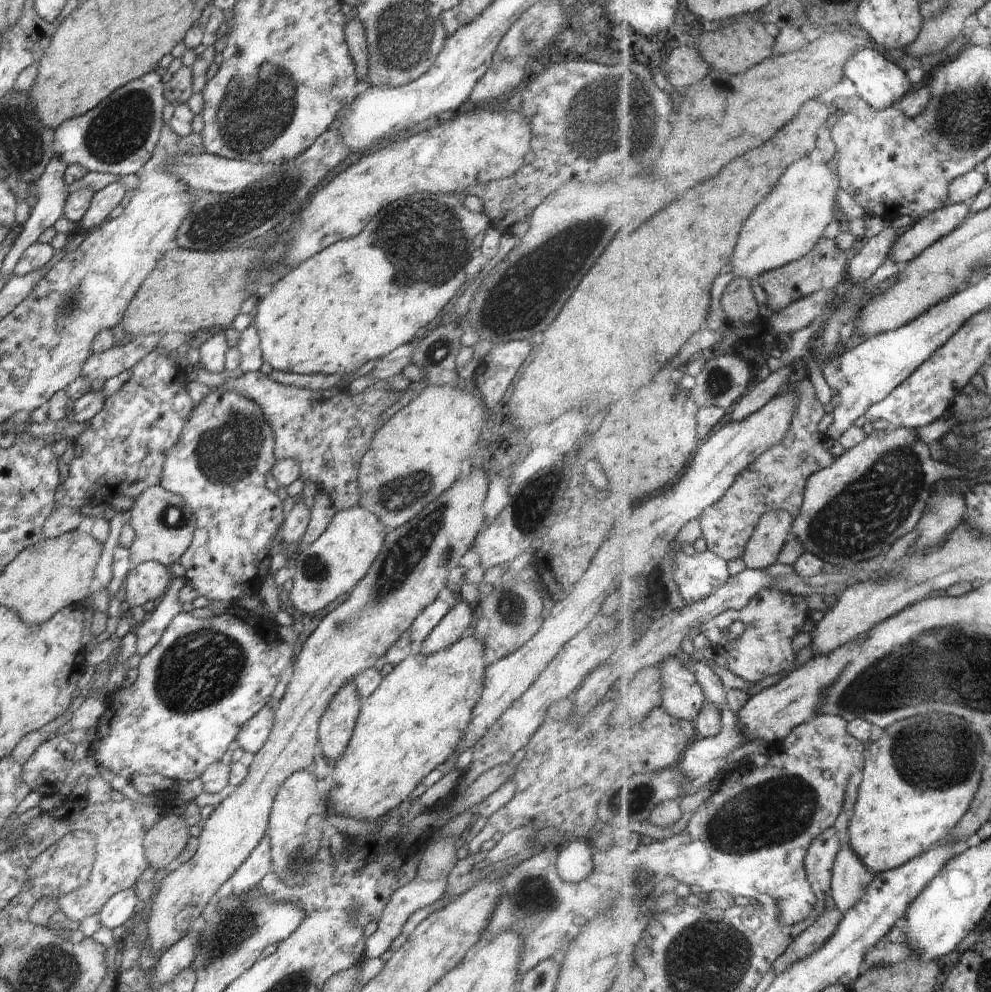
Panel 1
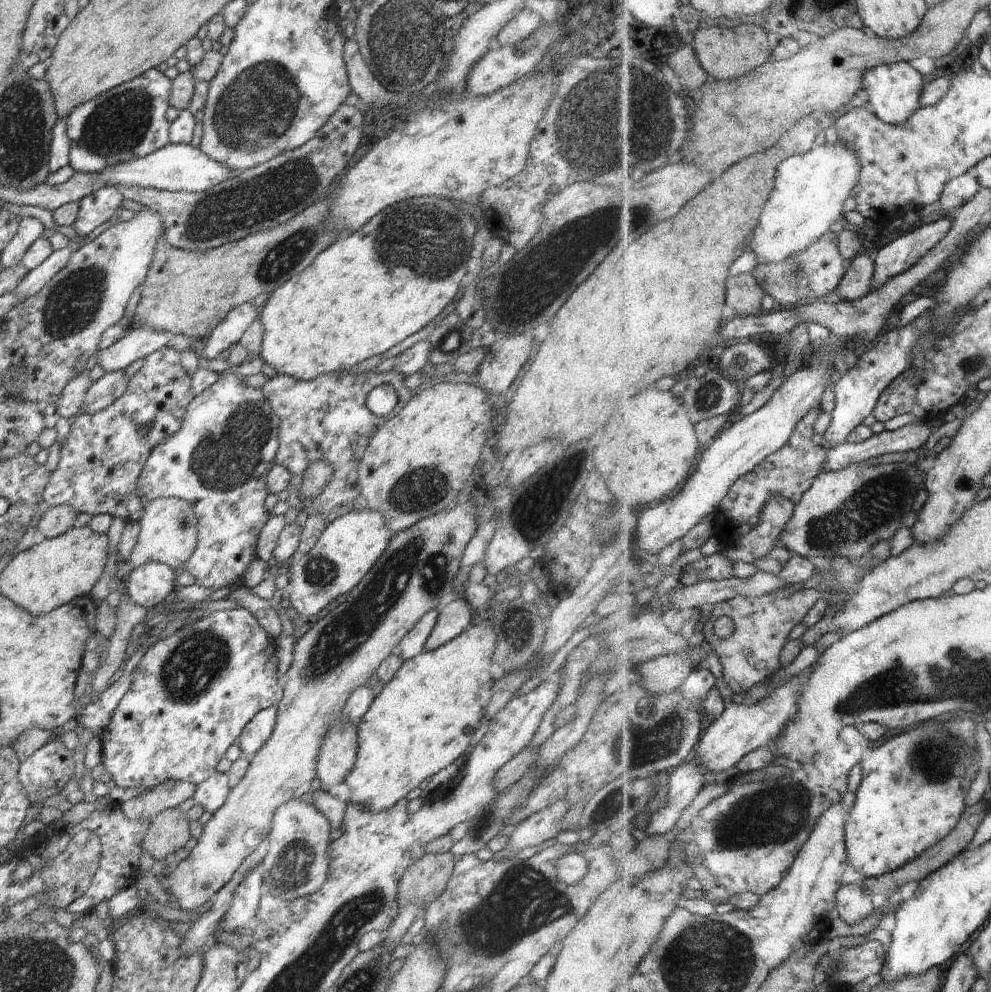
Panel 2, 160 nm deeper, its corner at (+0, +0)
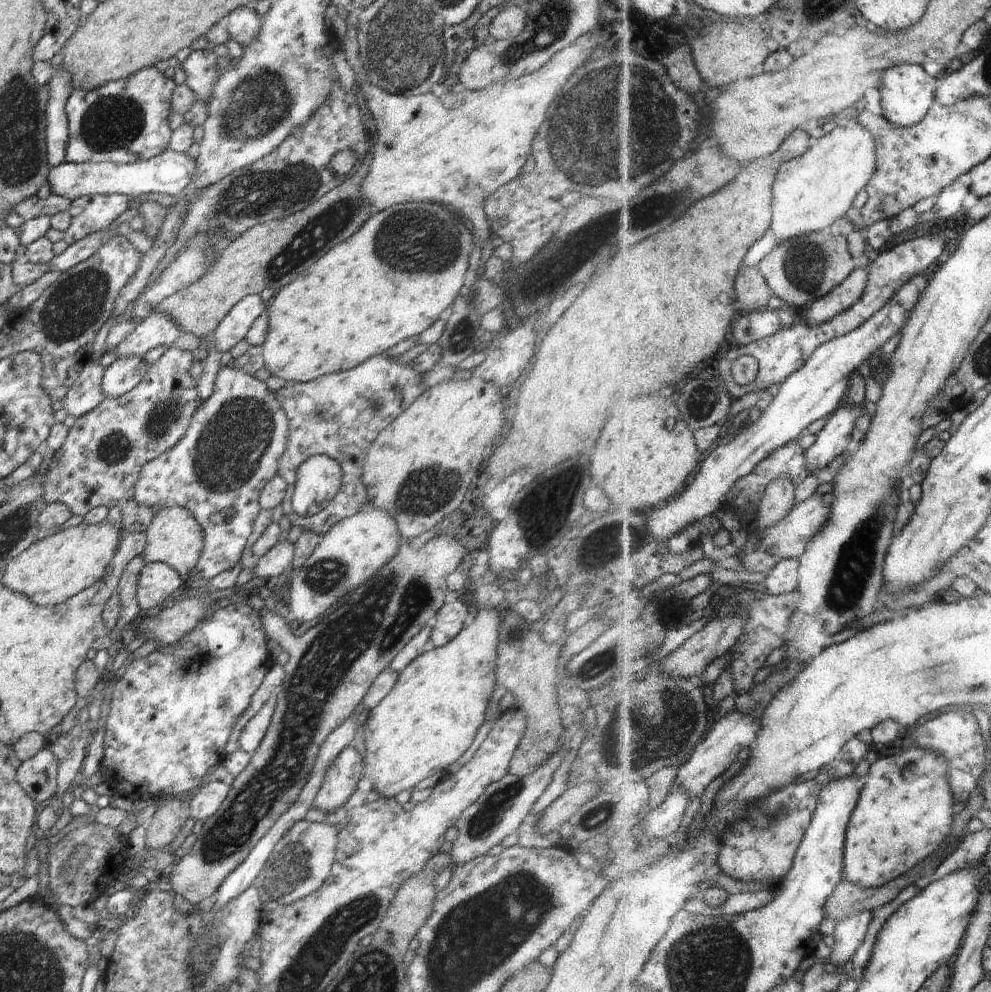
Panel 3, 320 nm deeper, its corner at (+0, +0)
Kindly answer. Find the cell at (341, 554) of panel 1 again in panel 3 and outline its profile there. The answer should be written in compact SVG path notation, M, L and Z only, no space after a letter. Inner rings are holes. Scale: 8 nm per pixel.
M373 507L357 512L337 522L326 534L314 552L287 575L289 585L290 620L294 625L312 622L322 616L340 598L354 592L372 578L398 552L404 542L396 521L387 510Z

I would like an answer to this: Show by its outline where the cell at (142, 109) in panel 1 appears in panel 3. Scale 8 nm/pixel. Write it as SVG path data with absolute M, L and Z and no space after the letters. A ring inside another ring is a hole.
M149 66L137 70L134 74L129 74L126 78L107 82L104 86L94 87L90 90L84 87L76 87L73 89L65 106L69 132L65 161L67 163L99 163L108 161L116 164L128 164L135 163L138 160L145 161L151 159L152 157L158 156L161 152L166 151L169 148L172 131L168 126L168 118L170 118L170 114L173 113L171 100L175 86L176 84L173 79L166 77L166 75L158 71L156 67Z

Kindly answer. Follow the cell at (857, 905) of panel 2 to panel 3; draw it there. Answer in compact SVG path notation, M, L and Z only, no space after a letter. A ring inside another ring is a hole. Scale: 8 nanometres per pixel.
M866 911L839 920L834 933L836 943L833 946L833 953L829 960L834 966L843 967L846 962L850 962L856 956L856 952L864 946L874 920L876 920L874 911Z

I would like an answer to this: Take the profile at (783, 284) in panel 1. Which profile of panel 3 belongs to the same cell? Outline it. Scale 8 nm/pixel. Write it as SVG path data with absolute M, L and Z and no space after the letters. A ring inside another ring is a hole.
M830 229L786 239L759 264L776 296L799 310L828 296L857 268L846 235L835 235Z

